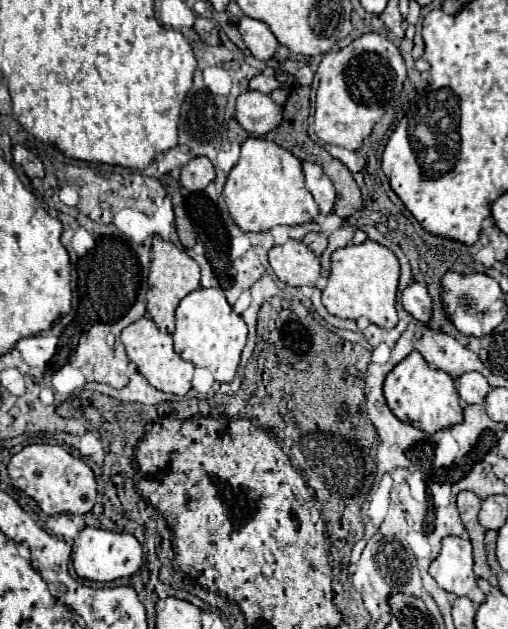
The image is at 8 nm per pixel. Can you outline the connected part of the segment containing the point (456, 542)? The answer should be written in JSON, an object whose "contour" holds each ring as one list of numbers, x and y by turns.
{"contour":[[448,536,442,540,440,556,430,564,430,576,440,588,452,592,454,596,466,596,476,606,486,600,486,594,476,584,474,558,470,540]]}

